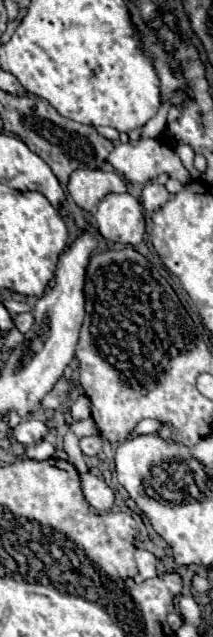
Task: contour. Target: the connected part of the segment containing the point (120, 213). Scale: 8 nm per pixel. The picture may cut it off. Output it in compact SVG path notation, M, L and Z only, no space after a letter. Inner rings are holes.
M108 194L96 210L98 232L112 242L136 246L144 240L146 218L132 194Z

